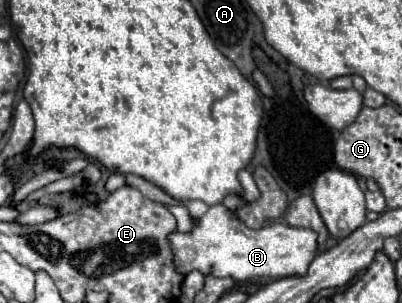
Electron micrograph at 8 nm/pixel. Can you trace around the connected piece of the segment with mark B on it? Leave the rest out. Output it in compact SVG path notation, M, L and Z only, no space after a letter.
M222 204L210 206L204 216L192 220L190 232L168 234L176 272L186 276L188 272L198 270L204 276L212 274L218 278L232 278L236 282L300 276L300 272L308 268L308 260L312 260L312 256L318 252L316 238L316 232L308 228L292 228L278 222L260 230L252 230Z

